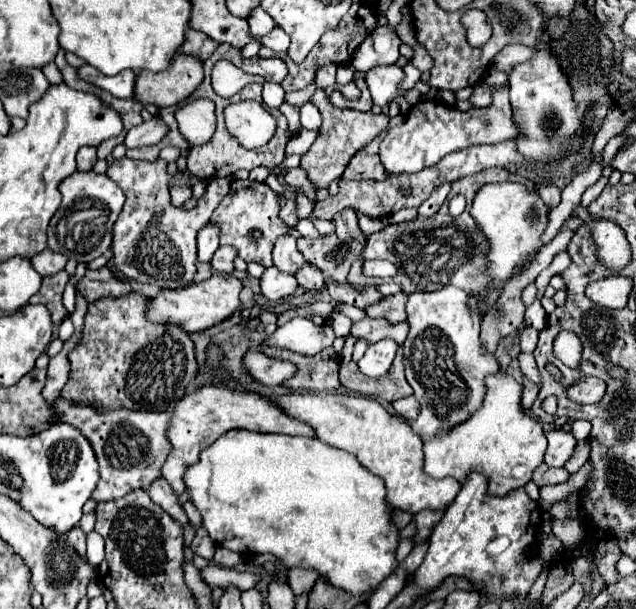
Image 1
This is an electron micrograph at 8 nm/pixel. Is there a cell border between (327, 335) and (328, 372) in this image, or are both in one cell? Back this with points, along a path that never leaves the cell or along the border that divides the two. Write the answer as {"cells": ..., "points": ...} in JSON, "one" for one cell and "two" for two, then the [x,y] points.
{"cells":"two","points":[[262,349],[273,347],[293,351],[294,353],[299,353],[302,355],[314,356],[317,355],[320,351],[322,351],[322,349],[331,347]]}

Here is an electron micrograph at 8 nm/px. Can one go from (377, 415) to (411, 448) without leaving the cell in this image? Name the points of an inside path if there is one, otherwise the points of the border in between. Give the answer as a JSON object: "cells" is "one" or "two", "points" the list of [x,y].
{"cells":"one","points":[[394,430]]}

